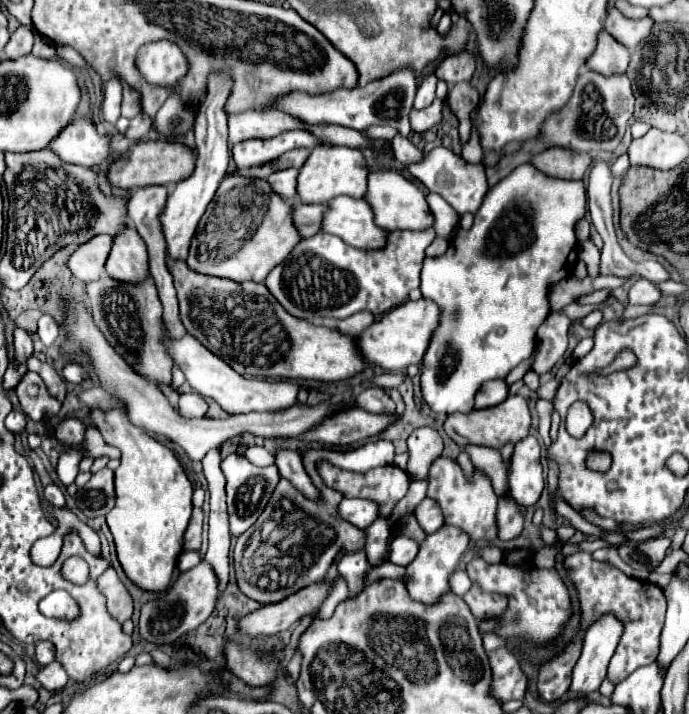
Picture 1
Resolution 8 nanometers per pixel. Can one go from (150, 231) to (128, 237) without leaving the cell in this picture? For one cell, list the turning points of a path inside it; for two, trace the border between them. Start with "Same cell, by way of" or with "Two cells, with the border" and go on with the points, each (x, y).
Two cells, with the border (128, 222), (133, 224), (133, 227), (138, 231), (138, 234), (142, 237), (142, 240), (144, 240), (144, 242), (146, 243), (149, 258), (149, 275)

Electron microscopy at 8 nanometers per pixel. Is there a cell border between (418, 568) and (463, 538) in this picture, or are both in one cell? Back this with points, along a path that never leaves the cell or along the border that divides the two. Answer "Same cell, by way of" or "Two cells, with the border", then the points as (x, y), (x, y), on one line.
Same cell, by way of (439, 554)

